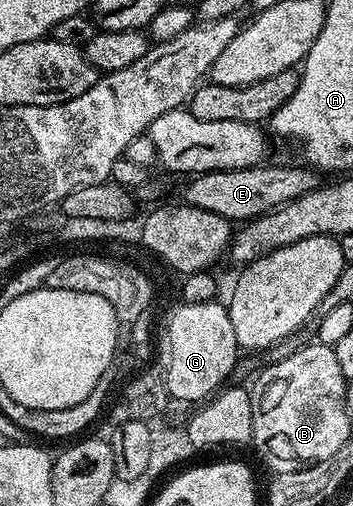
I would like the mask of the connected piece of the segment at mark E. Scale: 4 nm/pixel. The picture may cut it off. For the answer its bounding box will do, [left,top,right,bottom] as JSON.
[208,163,317,223]

